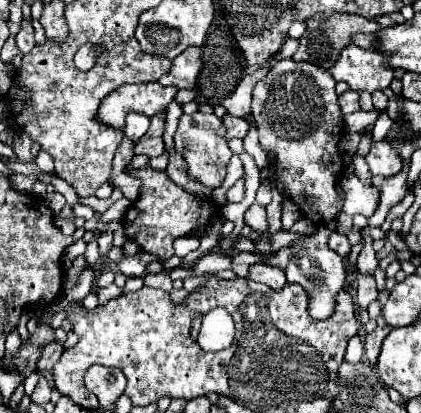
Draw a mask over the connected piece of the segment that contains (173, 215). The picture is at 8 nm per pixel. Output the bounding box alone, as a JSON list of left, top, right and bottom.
[121,164,221,262]

